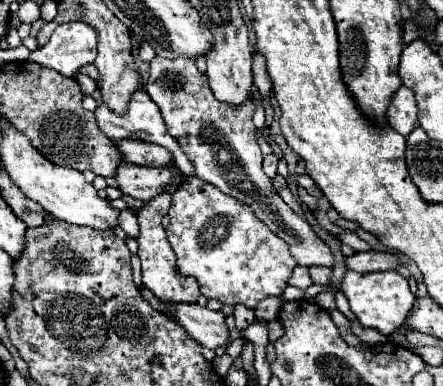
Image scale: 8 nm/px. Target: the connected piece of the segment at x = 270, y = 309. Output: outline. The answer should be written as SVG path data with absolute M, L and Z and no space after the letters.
M270 296L258 304L255 309L255 321L270 322L277 317L283 300L281 297Z

